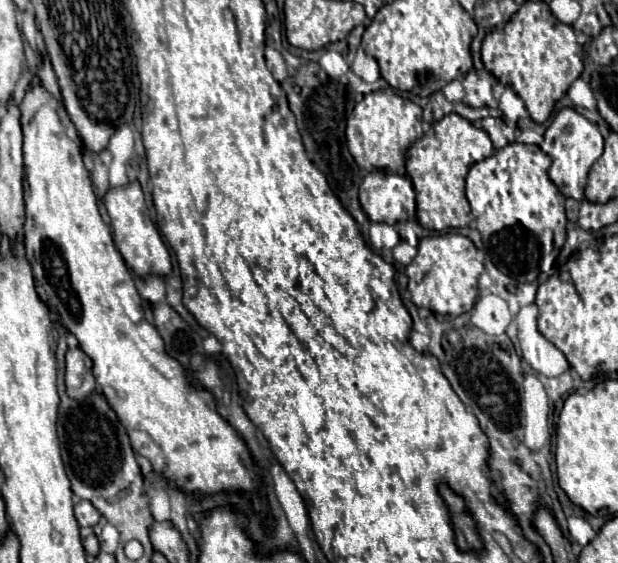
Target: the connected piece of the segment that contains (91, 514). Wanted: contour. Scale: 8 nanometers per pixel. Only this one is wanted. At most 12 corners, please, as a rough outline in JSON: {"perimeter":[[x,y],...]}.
{"perimeter":[[90,501],[74,507],[80,527],[94,527],[100,513]]}

